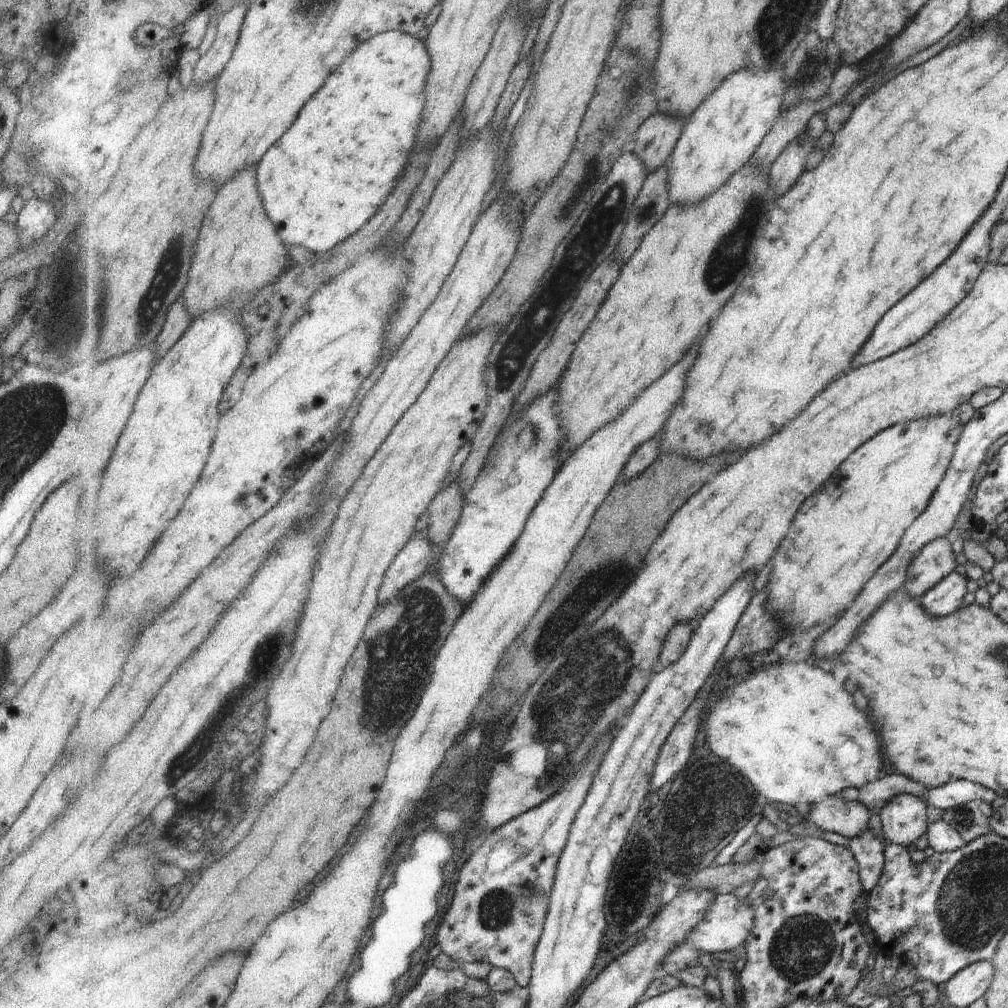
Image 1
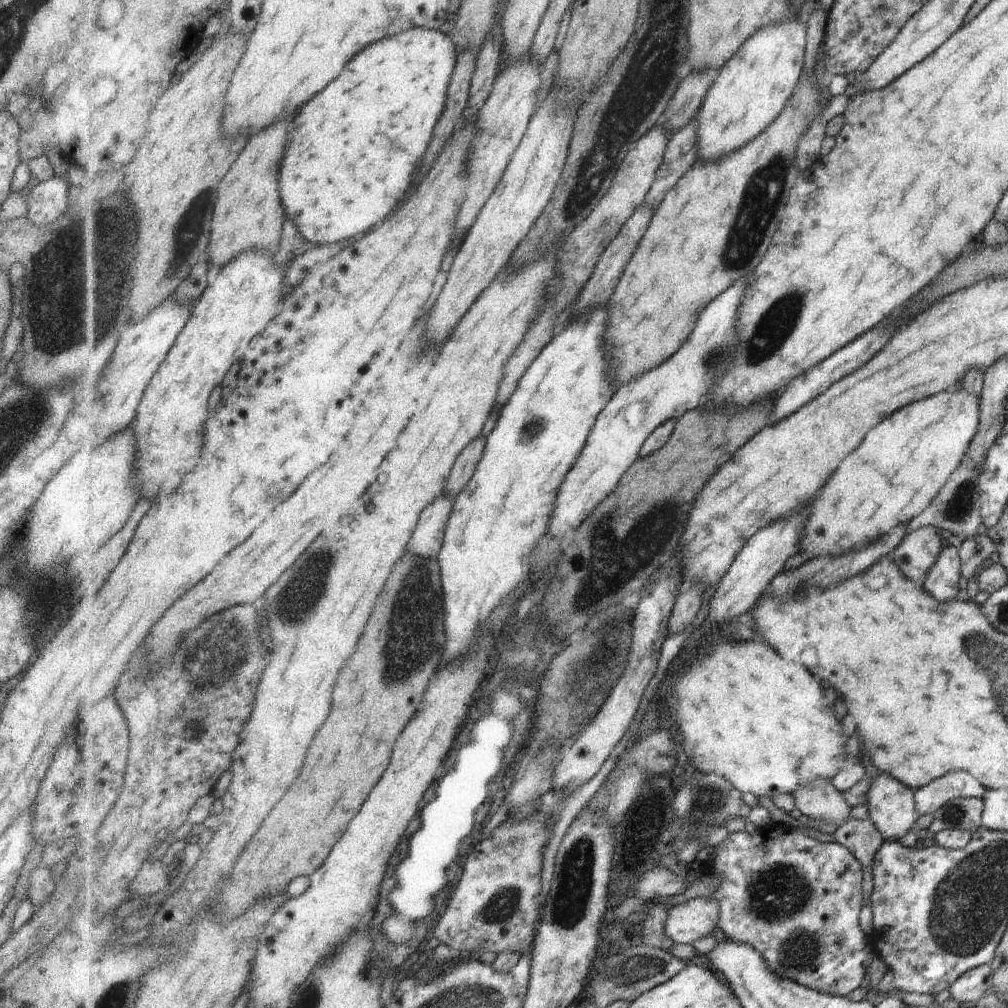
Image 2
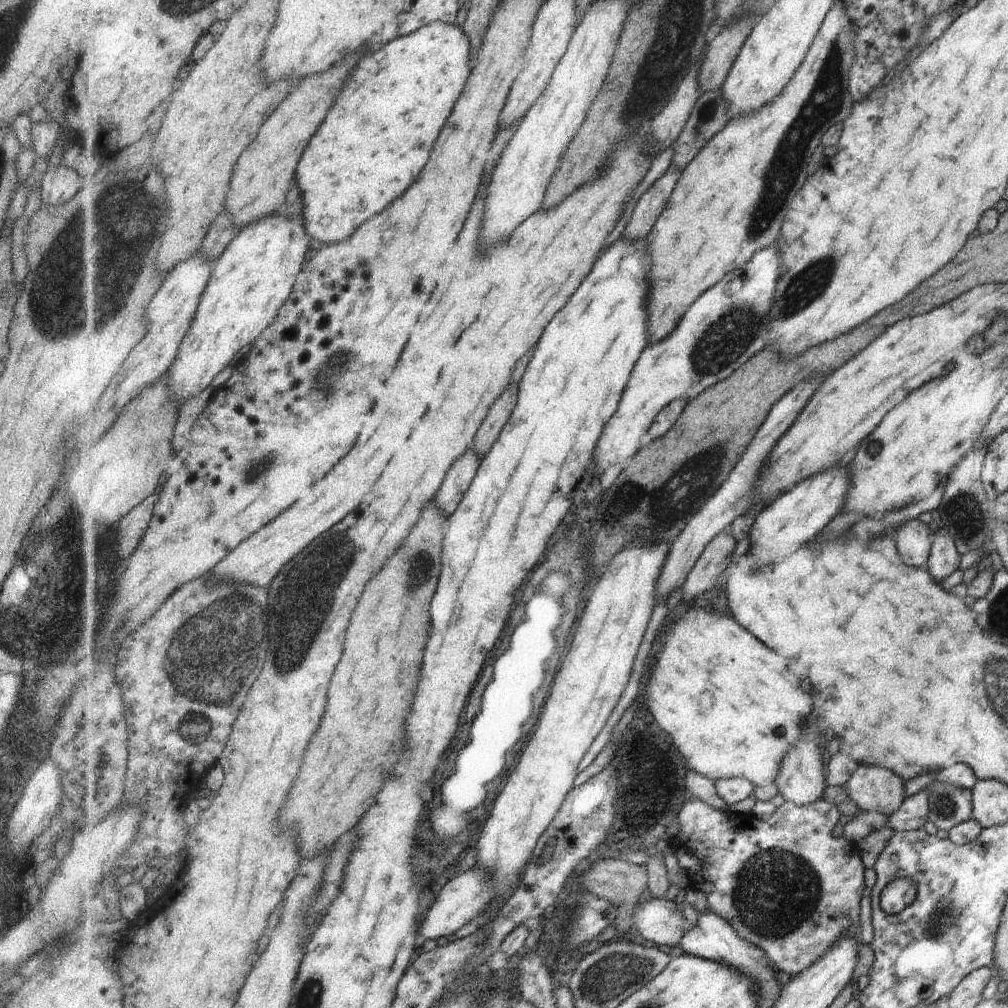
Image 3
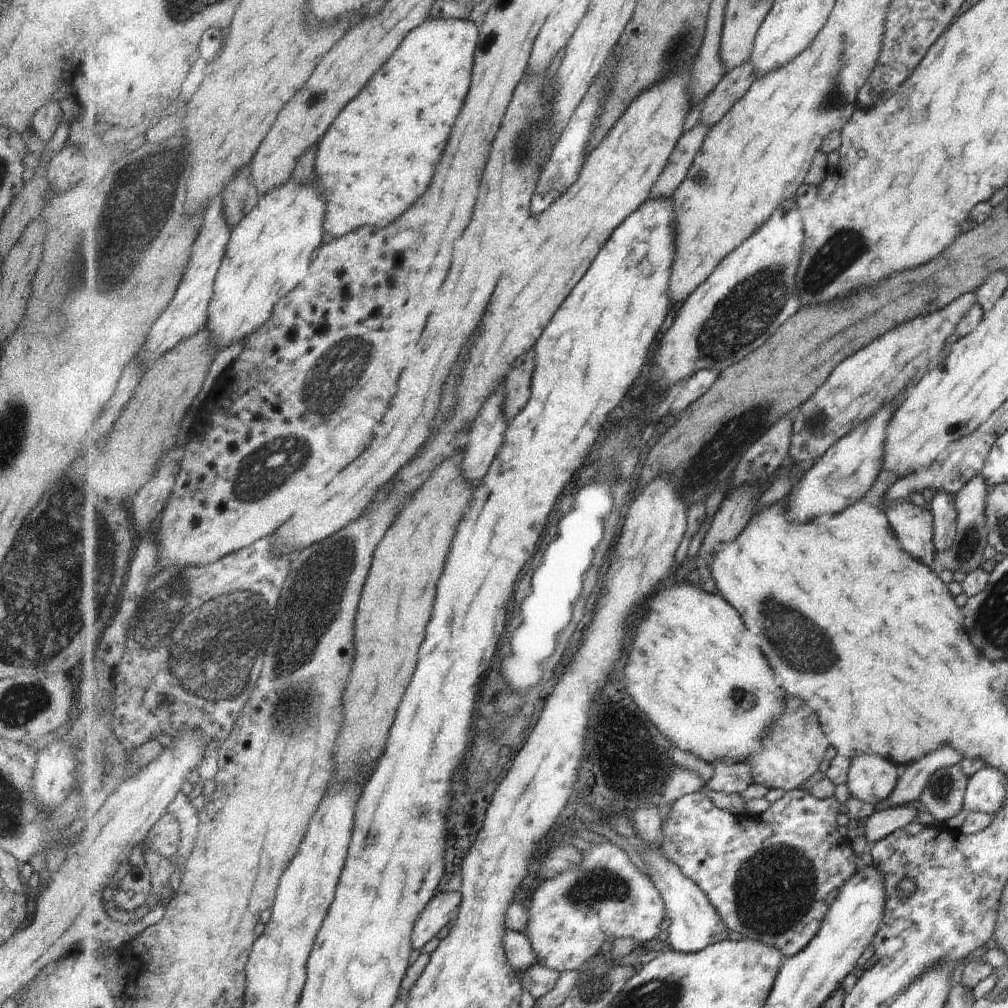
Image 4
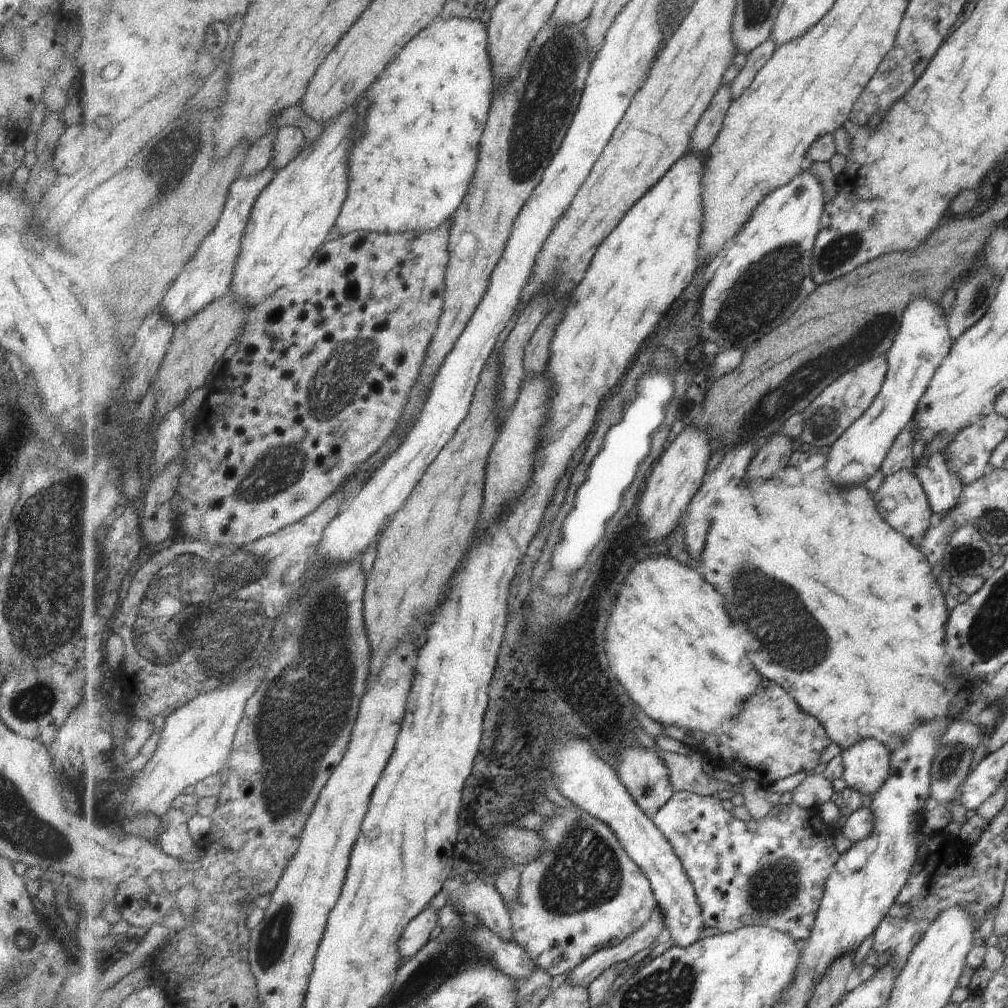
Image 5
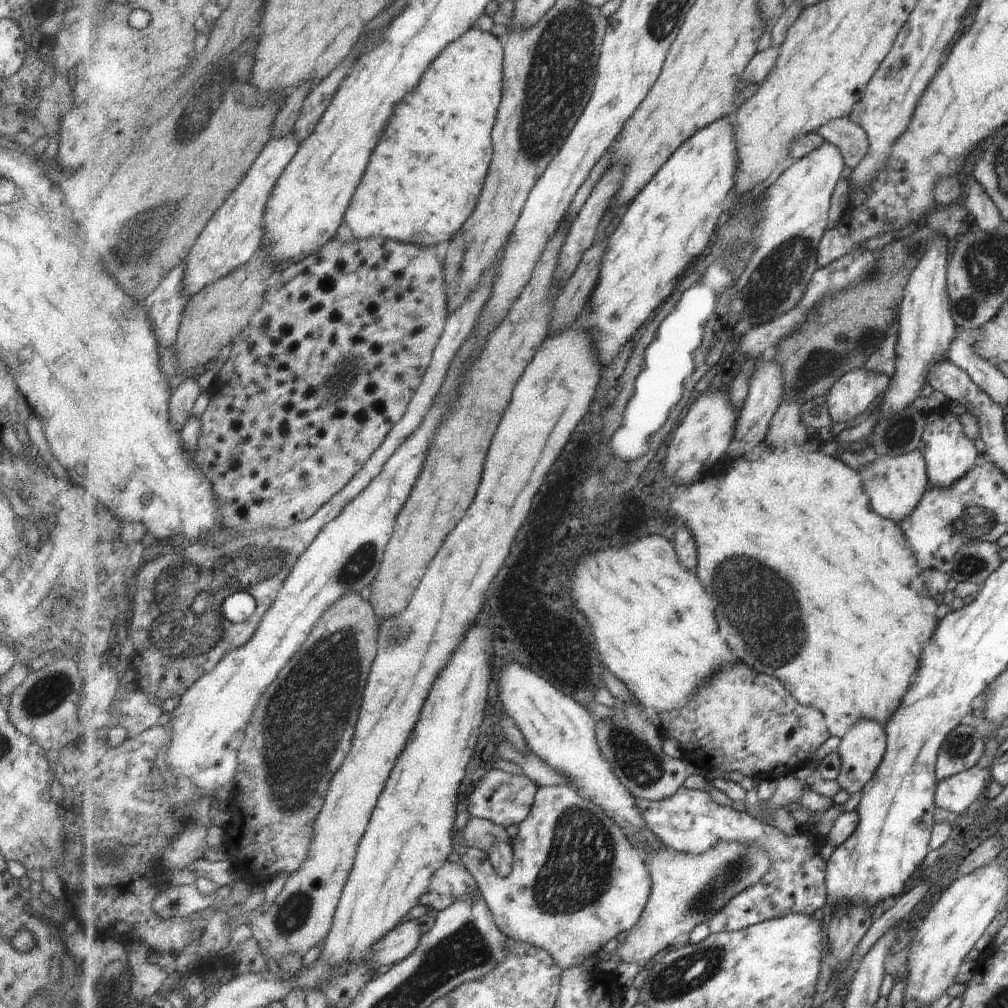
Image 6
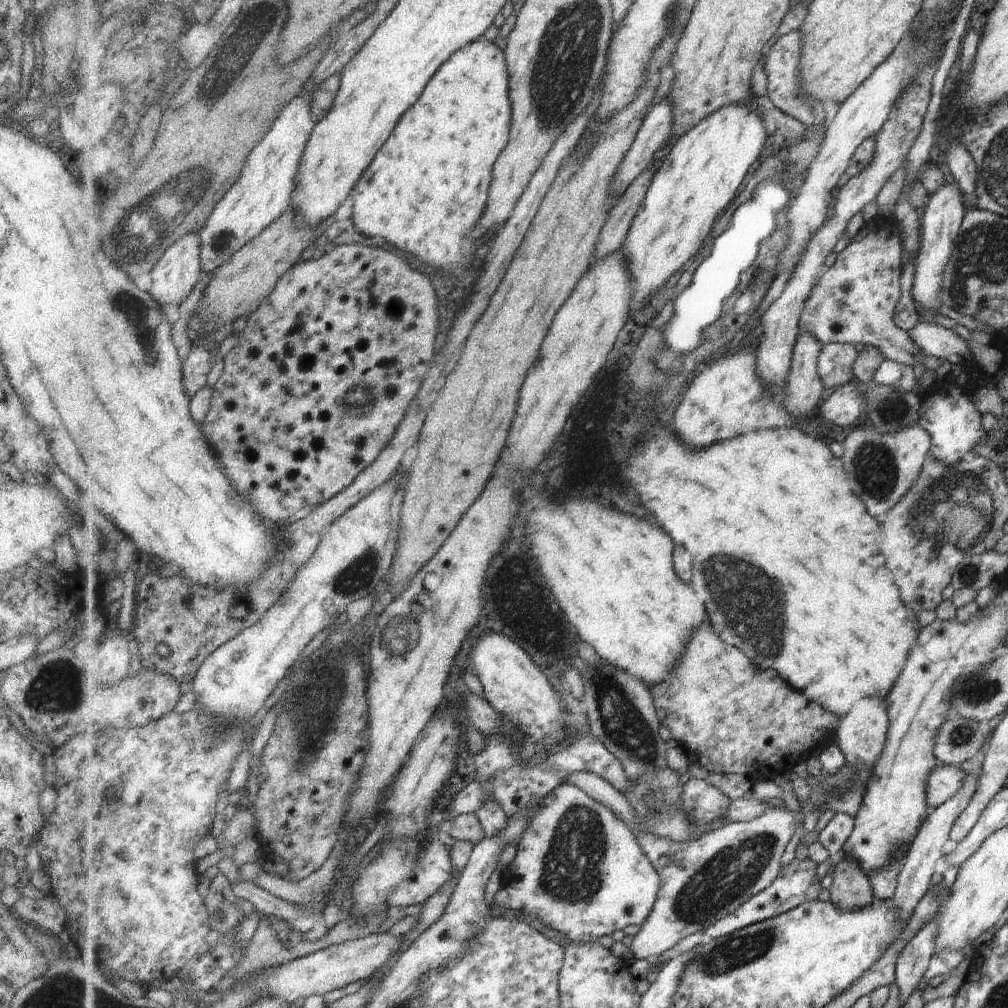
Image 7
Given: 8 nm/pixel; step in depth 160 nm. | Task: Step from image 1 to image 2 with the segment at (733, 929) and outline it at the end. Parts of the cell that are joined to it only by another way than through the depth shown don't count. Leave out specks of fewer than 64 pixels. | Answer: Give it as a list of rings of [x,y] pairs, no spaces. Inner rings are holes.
[[[711,896],[691,899],[669,910],[666,935],[676,943],[693,944],[699,938],[713,936],[720,928],[720,904]]]

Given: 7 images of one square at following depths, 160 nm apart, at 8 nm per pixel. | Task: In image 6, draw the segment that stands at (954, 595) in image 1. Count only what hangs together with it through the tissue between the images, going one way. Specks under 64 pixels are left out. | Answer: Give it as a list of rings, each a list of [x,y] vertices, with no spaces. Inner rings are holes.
[[[941,410],[926,412],[924,415],[925,424],[916,450],[923,455],[927,469],[927,482],[931,483],[931,487],[946,489],[976,466],[973,460],[978,453],[973,446],[974,442],[964,436],[956,417]]]

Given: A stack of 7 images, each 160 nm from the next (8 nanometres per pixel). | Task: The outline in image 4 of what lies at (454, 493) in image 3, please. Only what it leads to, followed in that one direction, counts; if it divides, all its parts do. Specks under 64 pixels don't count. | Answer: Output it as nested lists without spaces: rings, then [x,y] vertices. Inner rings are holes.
[[[501,386],[483,405],[468,433],[463,448],[462,478],[471,480],[471,483],[483,480],[504,443],[509,428],[504,413],[504,396]]]

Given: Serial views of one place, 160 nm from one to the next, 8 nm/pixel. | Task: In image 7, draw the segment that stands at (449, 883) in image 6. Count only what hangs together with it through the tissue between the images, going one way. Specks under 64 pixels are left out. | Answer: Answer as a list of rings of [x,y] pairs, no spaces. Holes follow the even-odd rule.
[[[438,838],[429,842],[418,858],[417,875],[392,891],[388,908],[424,905],[443,885],[449,883],[456,874],[450,853]]]

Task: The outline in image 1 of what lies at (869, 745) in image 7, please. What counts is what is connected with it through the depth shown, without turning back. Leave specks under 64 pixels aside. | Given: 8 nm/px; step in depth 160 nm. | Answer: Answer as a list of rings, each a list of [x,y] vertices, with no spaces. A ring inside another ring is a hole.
[[[913,795],[891,797],[880,810],[879,818],[885,842],[907,847],[926,834],[926,803]]]

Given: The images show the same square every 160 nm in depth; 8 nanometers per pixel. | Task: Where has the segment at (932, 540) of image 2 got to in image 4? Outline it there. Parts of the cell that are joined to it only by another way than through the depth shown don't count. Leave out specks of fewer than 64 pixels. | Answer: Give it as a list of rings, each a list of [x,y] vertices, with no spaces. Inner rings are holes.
[[[909,500],[885,507],[887,522],[898,537],[902,549],[925,566],[933,562],[933,547],[929,544],[929,530],[934,530],[928,510],[911,506]]]

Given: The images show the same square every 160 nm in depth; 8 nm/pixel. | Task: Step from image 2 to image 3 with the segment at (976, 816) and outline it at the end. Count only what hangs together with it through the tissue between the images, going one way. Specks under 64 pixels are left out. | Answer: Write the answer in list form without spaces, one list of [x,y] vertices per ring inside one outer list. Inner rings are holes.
[[[933,784],[927,803],[927,819],[937,831],[948,832],[971,817],[971,792],[952,785]]]

